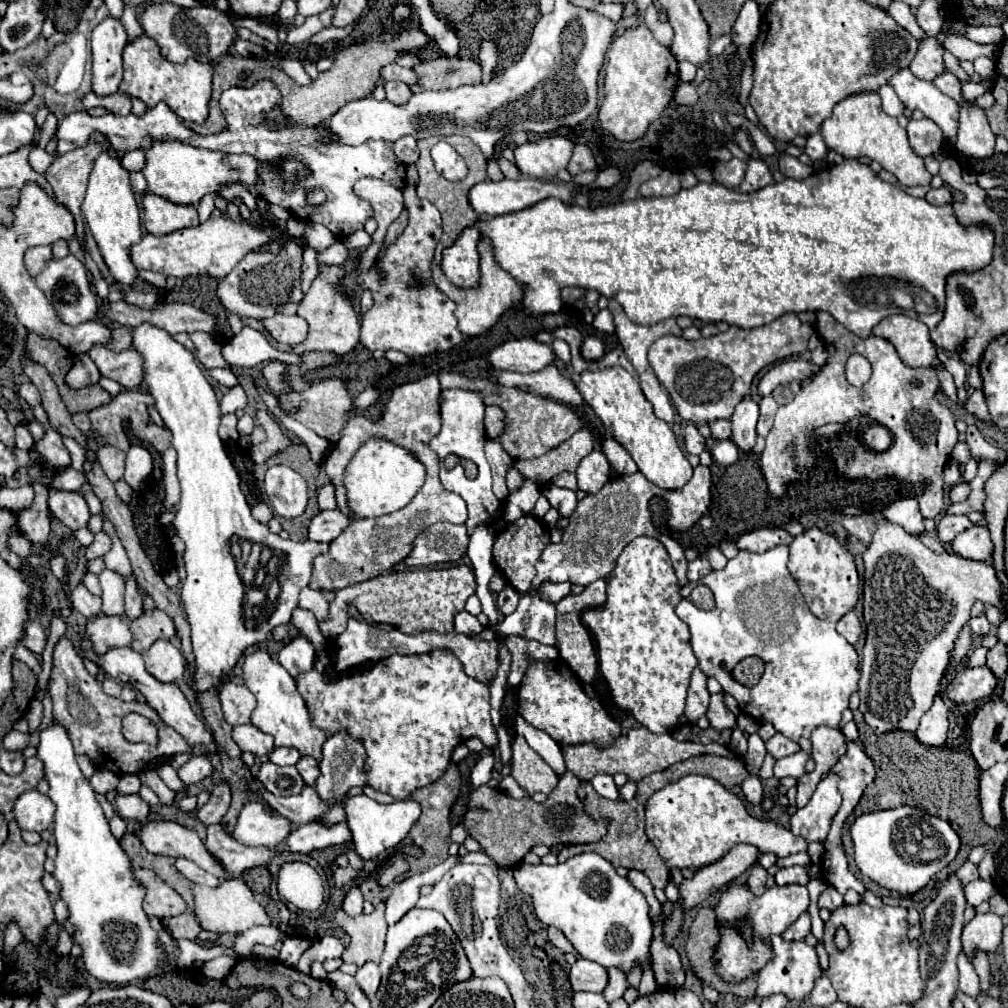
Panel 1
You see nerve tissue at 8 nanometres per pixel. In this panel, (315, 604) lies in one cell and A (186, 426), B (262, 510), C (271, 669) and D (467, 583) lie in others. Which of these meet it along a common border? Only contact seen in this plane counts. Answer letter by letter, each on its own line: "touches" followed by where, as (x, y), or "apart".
A: touches (299, 594)
B: apart
C: apart
D: touches (327, 614)

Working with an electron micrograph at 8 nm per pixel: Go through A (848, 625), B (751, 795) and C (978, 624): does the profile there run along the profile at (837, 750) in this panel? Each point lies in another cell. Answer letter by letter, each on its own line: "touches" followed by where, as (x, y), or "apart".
A: apart
B: apart
C: apart

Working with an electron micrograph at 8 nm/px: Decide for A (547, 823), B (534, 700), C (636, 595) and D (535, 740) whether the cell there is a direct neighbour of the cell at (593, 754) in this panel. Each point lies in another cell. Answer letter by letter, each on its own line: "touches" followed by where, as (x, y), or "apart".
A: touches (573, 775)
B: touches (592, 743)
C: touches (652, 731)
D: touches (563, 757)

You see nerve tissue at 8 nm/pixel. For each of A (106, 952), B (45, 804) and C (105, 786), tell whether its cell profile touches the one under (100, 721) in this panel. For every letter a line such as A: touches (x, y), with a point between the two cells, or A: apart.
A: touches (68, 734)
B: apart
C: touches (110, 771)

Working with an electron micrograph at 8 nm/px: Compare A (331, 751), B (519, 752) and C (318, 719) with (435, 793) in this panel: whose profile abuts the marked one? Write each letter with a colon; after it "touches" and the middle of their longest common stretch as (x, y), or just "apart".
A: apart
B: apart
C: touches (432, 781)

